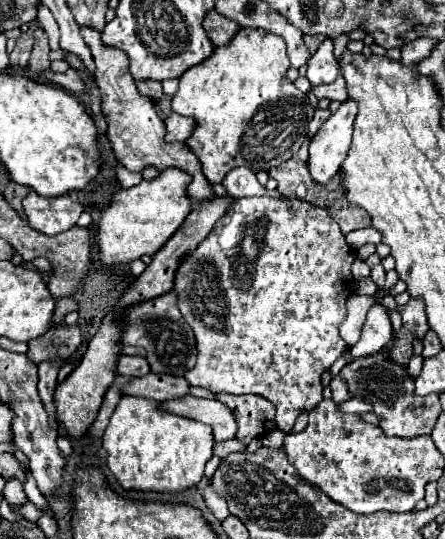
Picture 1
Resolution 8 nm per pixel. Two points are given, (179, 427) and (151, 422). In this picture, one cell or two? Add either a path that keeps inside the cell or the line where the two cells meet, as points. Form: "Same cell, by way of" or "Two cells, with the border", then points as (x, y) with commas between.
Same cell, by way of (163, 427)

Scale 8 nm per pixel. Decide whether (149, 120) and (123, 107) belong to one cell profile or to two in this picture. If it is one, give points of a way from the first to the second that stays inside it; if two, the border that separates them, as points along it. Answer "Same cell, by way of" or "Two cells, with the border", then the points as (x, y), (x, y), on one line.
Same cell, by way of (138, 112)

